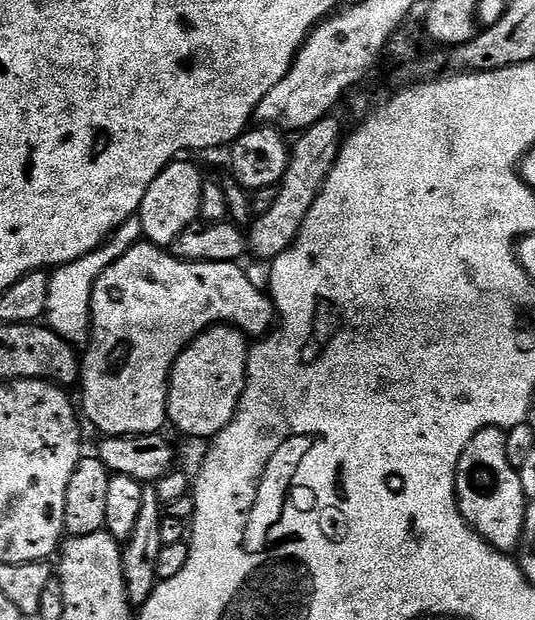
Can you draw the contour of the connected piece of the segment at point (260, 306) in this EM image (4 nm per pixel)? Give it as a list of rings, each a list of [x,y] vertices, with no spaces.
[[[138,243],[99,275],[91,299],[93,329],[81,357],[79,405],[101,435],[141,437],[144,433],[161,433],[166,428],[172,367],[182,351],[206,329],[228,323],[250,338],[261,339],[274,328],[275,310],[268,292],[257,289],[241,267],[237,263],[180,261],[162,246]]]

